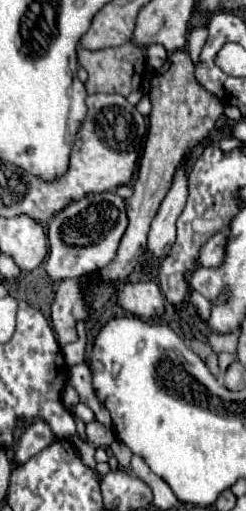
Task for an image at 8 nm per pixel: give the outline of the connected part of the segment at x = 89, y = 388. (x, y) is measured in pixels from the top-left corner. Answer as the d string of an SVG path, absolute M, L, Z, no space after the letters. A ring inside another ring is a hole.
M79 363L75 367L69 369L69 385L75 387L75 391L79 393L79 399L91 407L95 411L95 417L97 421L105 423L107 427L111 427L111 417L109 417L109 411L101 405L101 401L95 397L93 393L93 385L91 385L91 373L89 369L85 367L85 363Z

